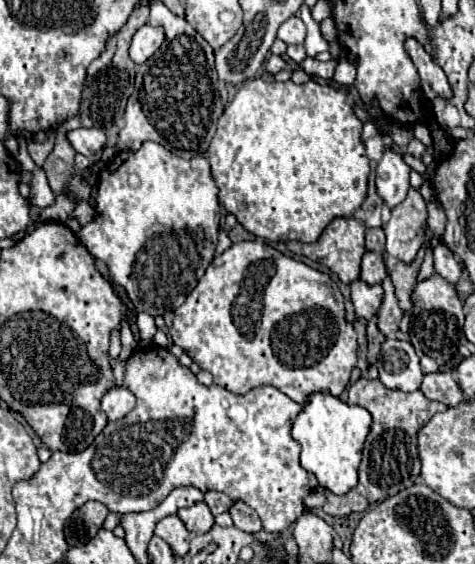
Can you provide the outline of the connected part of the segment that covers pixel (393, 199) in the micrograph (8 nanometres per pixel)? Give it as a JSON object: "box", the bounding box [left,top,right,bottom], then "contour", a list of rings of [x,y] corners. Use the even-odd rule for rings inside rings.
{"box":[375,150,411,208],"contour":[[[387,150],[383,154],[383,158],[379,160],[379,164],[377,164],[377,178],[375,178],[377,194],[381,196],[381,200],[389,208],[395,208],[407,196],[409,172],[411,172],[411,168],[393,150]]]}

